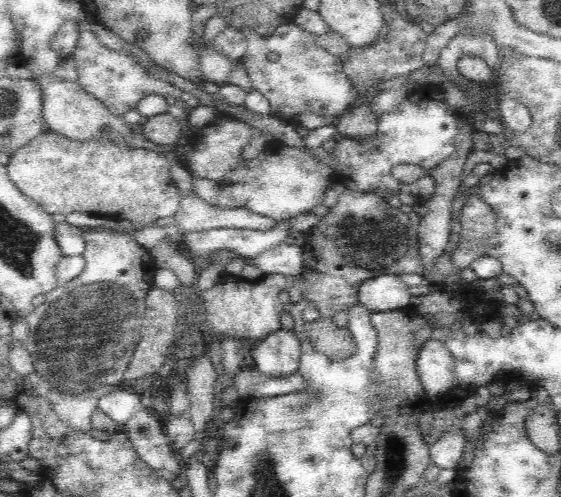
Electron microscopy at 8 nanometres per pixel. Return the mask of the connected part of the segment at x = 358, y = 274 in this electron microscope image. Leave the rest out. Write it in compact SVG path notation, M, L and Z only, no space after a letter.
M344 190L336 206L302 238L304 266L302 278L306 280L306 290L300 294L306 302L314 304L320 318L304 326L306 338L312 342L318 354L330 360L346 360L356 352L356 342L348 330L334 324L334 314L346 312L358 306L358 288L368 278L378 278L380 274L420 274L424 276L424 266L418 254L418 226L408 220L408 214L398 210L396 202L390 202L382 194Z

